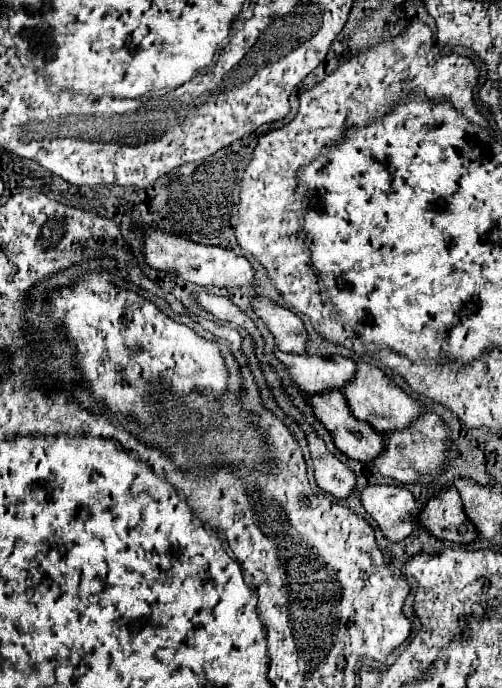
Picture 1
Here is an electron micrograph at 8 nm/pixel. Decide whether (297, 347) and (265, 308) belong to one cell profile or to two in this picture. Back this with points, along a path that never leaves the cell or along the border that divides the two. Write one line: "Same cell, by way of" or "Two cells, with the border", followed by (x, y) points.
Same cell, by way of (280, 330)

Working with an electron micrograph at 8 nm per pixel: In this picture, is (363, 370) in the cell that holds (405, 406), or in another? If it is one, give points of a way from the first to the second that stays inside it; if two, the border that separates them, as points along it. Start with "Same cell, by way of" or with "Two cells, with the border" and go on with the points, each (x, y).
Same cell, by way of (384, 390)

